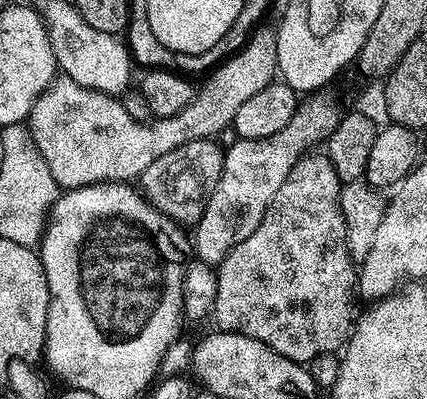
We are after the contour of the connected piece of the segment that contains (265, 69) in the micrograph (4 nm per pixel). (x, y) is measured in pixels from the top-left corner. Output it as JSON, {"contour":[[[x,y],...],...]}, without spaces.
{"contour":[[[259,27],[250,33],[249,40],[241,50],[233,56],[227,56],[221,64],[209,73],[207,80],[195,91],[193,98],[174,116],[155,118],[150,124],[141,124],[133,120],[124,110],[121,99],[97,92],[91,88],[80,86],[72,82],[67,76],[59,75],[54,83],[40,94],[40,98],[32,106],[28,117],[30,136],[38,147],[41,163],[48,166],[52,178],[56,178],[59,189],[69,190],[83,188],[89,184],[109,184],[111,182],[134,182],[156,158],[167,154],[168,150],[186,142],[197,139],[210,140],[216,138],[222,129],[233,125],[236,110],[240,105],[248,102],[252,94],[264,90],[275,79],[278,71],[278,37],[273,27]]]}

